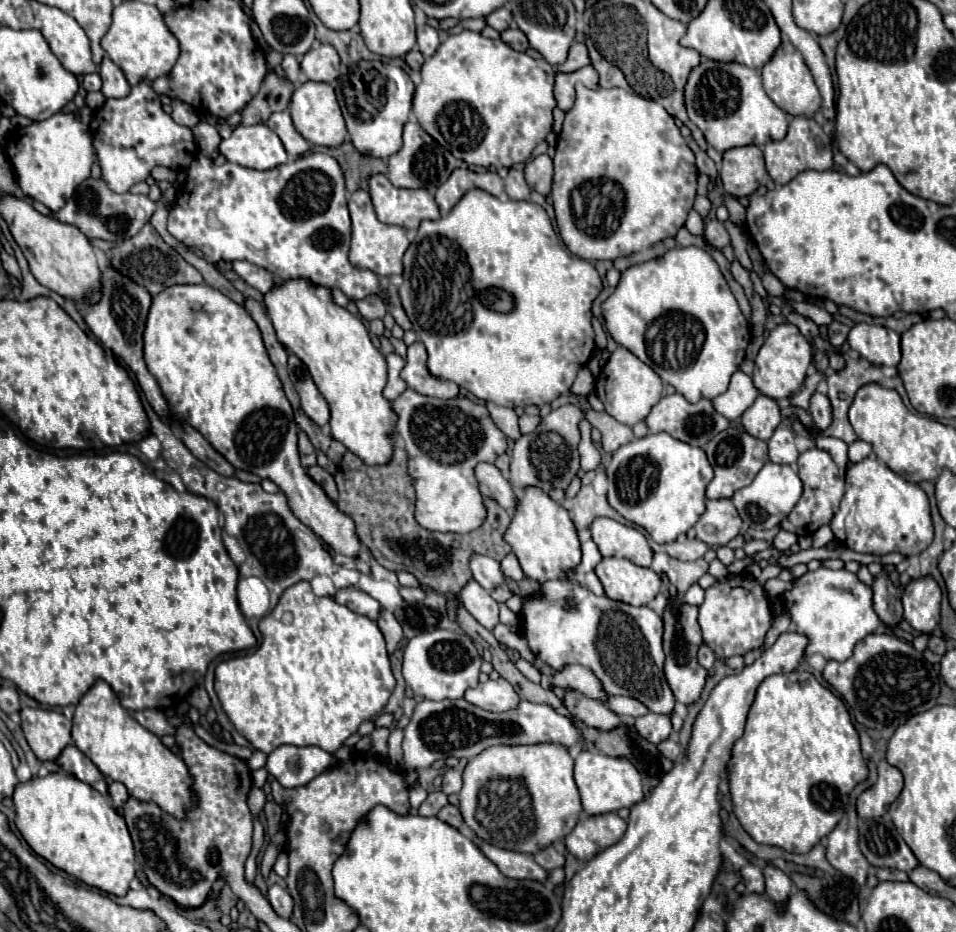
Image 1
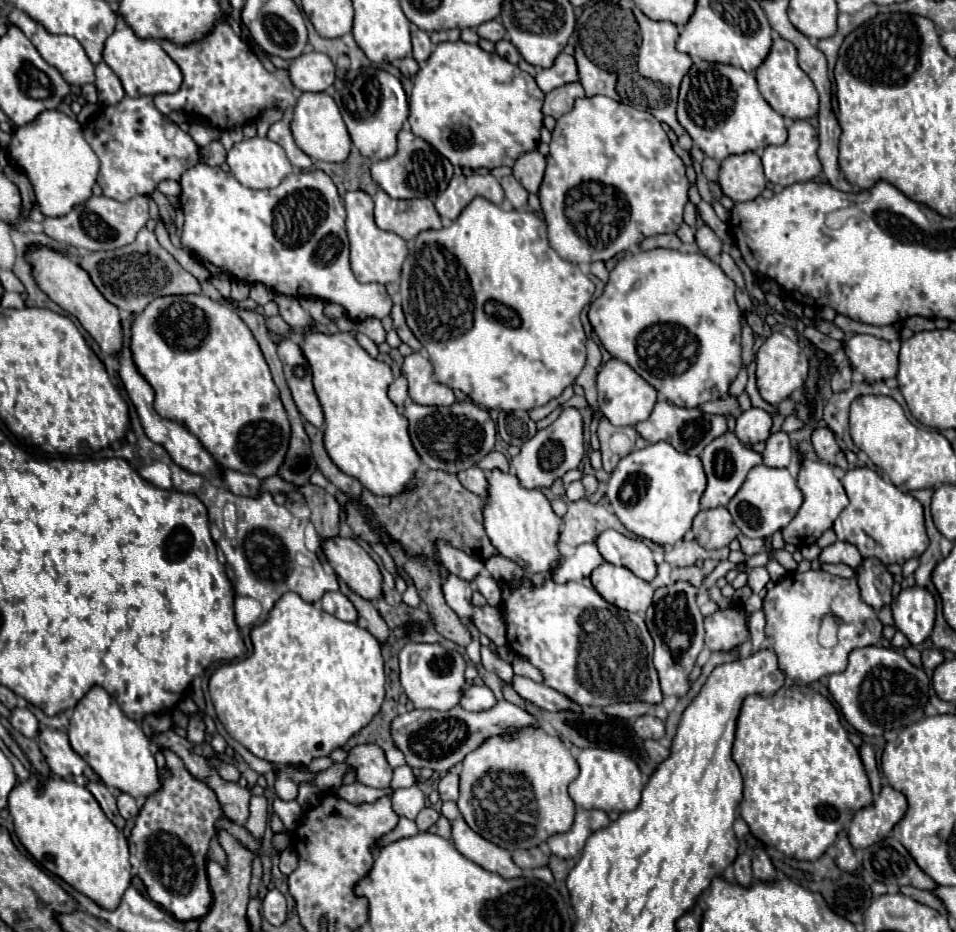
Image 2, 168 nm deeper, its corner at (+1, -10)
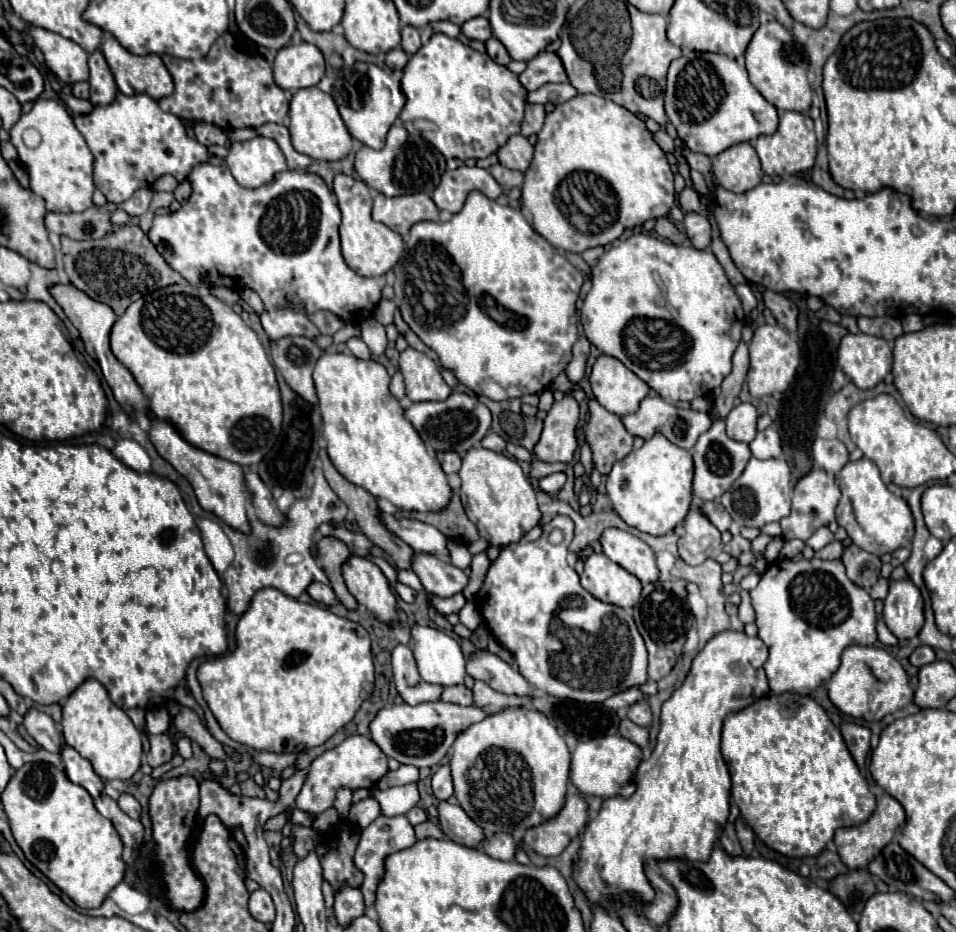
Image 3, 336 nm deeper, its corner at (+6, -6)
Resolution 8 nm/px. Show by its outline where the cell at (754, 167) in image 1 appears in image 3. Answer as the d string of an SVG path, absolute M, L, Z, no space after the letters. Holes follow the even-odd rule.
M749 142L735 144L713 158L713 176L729 192L747 192L761 184L763 170L755 148Z

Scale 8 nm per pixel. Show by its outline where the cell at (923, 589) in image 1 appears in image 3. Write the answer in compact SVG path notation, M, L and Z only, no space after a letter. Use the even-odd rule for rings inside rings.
M891 580L883 618L899 640L911 640L921 632L925 622L923 598L919 588L911 580Z

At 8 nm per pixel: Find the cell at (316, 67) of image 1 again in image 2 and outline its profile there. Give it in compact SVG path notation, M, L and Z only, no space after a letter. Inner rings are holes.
M322 52L300 54L288 68L292 84L302 92L324 92L334 84L334 64Z

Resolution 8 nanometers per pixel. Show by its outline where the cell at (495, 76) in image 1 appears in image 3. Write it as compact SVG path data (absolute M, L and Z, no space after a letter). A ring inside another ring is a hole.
M433 34L431 40L421 46L417 54L411 56L407 66L403 70L393 72L400 82L400 87L407 98L401 120L409 132L423 136L427 142L431 142L445 158L457 158L457 160L479 160L495 154L509 136L521 132L523 112L527 104L527 90L519 82L519 76L511 72L507 66L501 68L495 60L491 60L489 54L481 54L467 44L459 42L457 38L449 38L445 34ZM417 122L431 122L435 128L419 128Z

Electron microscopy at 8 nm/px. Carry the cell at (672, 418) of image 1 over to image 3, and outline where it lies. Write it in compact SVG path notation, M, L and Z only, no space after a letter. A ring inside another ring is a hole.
M647 396L639 410L633 412L633 414L627 414L623 418L623 424L625 428L633 434L633 436L641 436L643 440L649 440L655 432L661 432L669 442L677 444L679 448L685 448L685 450L691 450L697 442L697 438L709 430L709 426L713 424L713 420L709 418L709 414L705 412L699 412L699 410L693 410L693 408L687 408L687 410L681 410L669 402L665 402L661 396Z

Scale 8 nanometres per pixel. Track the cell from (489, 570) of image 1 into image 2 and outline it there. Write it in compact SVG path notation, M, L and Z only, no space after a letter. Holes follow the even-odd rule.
M436 542L436 558L450 574L456 574L468 582L472 582L474 576L484 568L480 560L474 560L472 556L450 546L448 542Z

